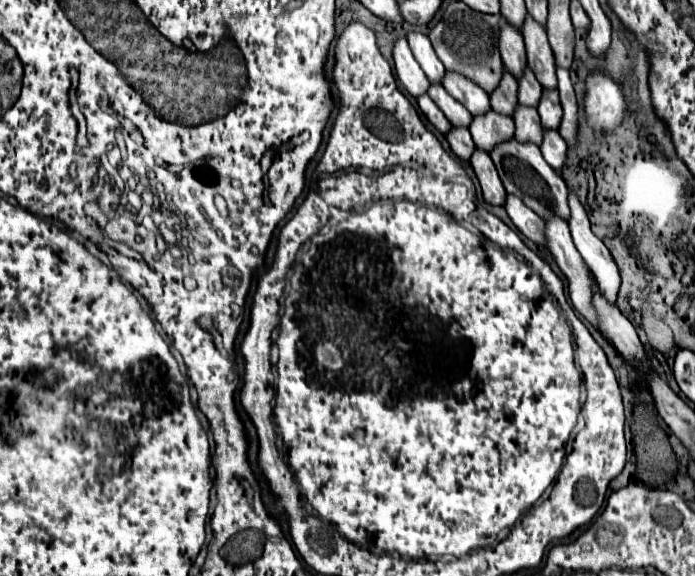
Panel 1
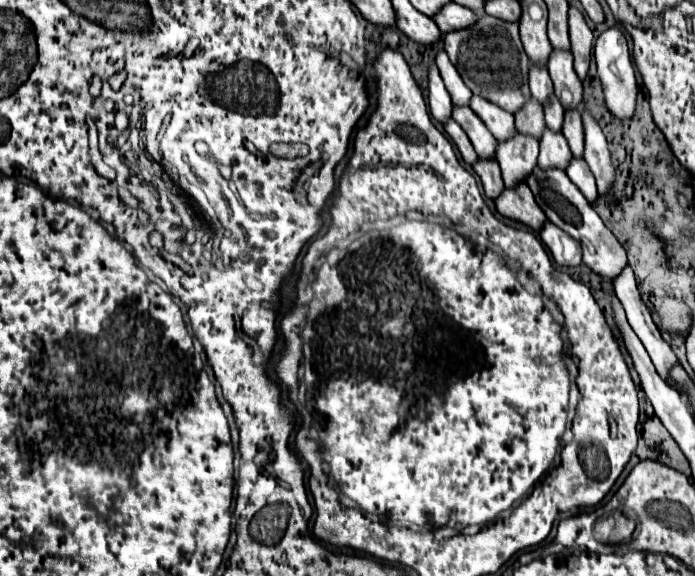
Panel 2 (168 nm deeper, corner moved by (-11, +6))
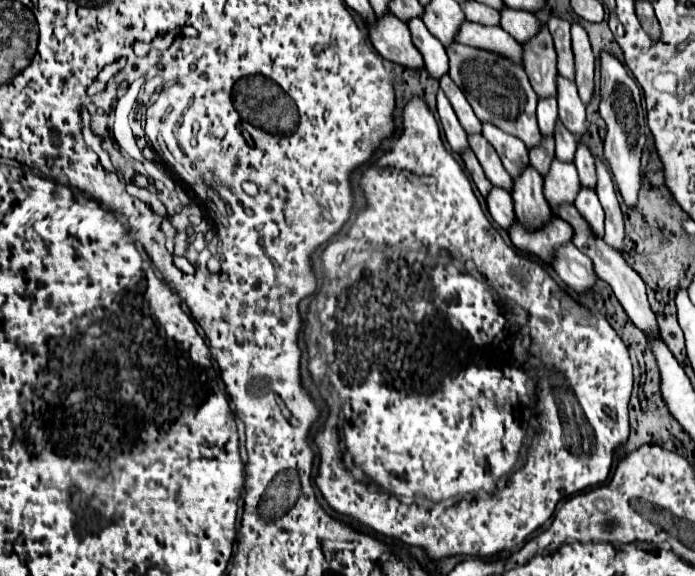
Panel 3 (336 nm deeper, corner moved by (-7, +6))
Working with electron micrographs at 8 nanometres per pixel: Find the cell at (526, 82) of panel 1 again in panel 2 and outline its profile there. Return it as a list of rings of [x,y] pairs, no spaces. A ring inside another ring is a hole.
[[[548,96],[548,100],[544,102],[544,120],[546,120],[548,128],[560,130],[562,128],[562,116],[564,116],[562,104],[556,100],[556,96]]]

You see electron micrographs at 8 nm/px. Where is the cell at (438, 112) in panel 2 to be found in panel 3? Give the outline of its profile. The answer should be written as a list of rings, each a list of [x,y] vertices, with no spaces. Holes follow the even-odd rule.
[[[438,92],[438,116],[446,134],[446,140],[450,144],[450,148],[458,154],[462,154],[464,150],[470,148],[468,144],[468,134],[464,128],[460,128],[460,122],[456,120],[456,114],[452,110],[452,106],[448,104],[448,98],[444,96],[444,92]]]

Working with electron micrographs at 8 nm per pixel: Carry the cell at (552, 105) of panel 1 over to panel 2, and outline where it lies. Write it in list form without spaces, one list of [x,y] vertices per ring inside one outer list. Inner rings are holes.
[[[566,110],[564,112],[564,124],[562,134],[568,140],[568,146],[574,156],[582,156],[584,150],[584,130],[582,130],[582,118],[578,110]]]

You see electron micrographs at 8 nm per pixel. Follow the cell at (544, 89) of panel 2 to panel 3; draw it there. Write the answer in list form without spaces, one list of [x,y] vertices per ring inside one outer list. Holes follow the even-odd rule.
[[[556,98],[548,100],[538,100],[538,126],[544,136],[554,136],[556,130],[556,120],[558,120],[558,106]]]

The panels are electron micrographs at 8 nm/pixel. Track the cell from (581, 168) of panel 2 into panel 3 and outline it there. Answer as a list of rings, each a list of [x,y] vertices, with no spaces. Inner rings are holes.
[[[588,188],[580,190],[580,194],[576,198],[576,210],[580,212],[580,216],[584,216],[592,234],[604,236],[604,210],[602,210],[594,190],[588,190]]]

